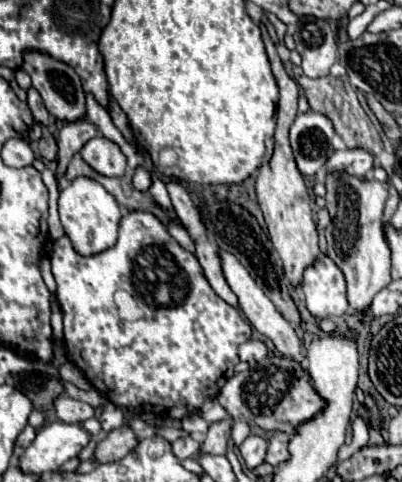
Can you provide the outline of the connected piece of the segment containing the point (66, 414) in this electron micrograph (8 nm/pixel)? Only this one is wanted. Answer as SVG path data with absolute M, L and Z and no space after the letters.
M59 395L55 401L55 413L61 421L65 423L83 423L85 419L93 417L93 407L83 403L83 401L77 401L77 399L71 399L69 395Z

